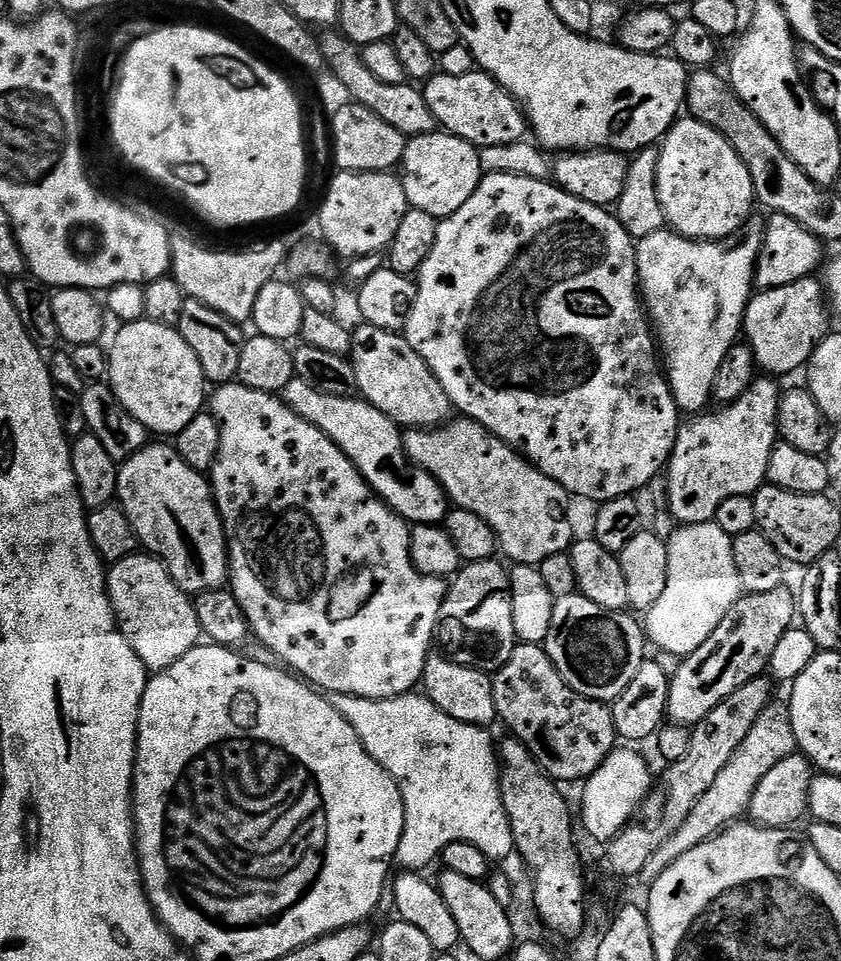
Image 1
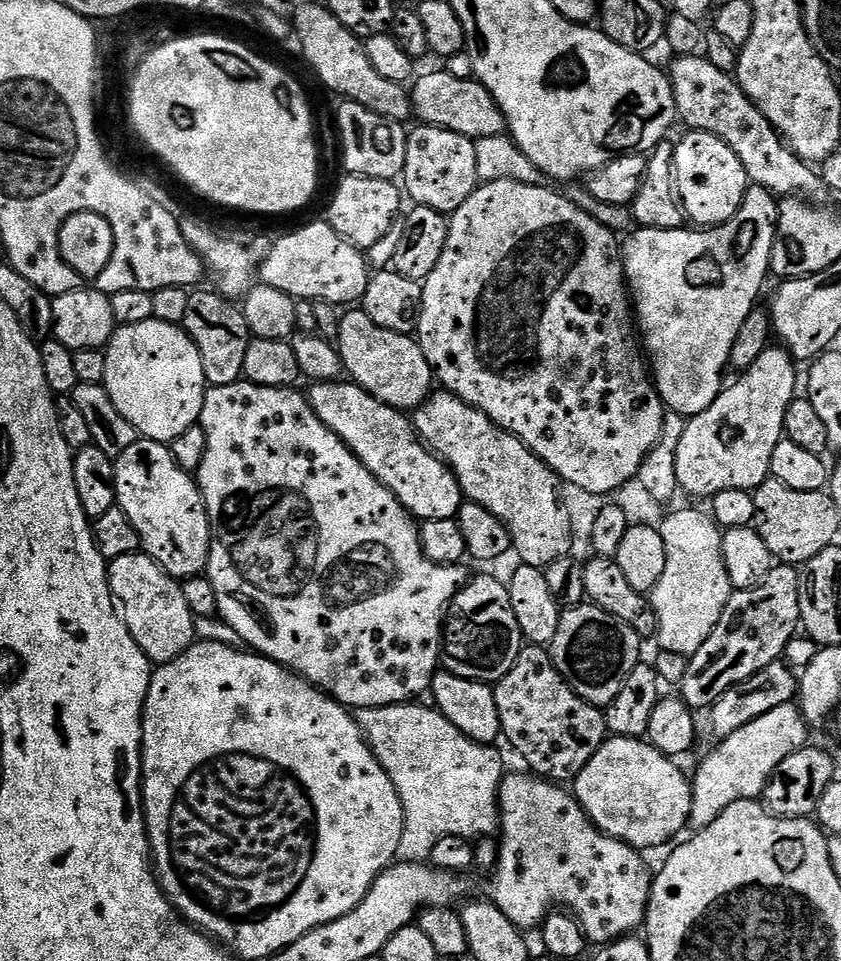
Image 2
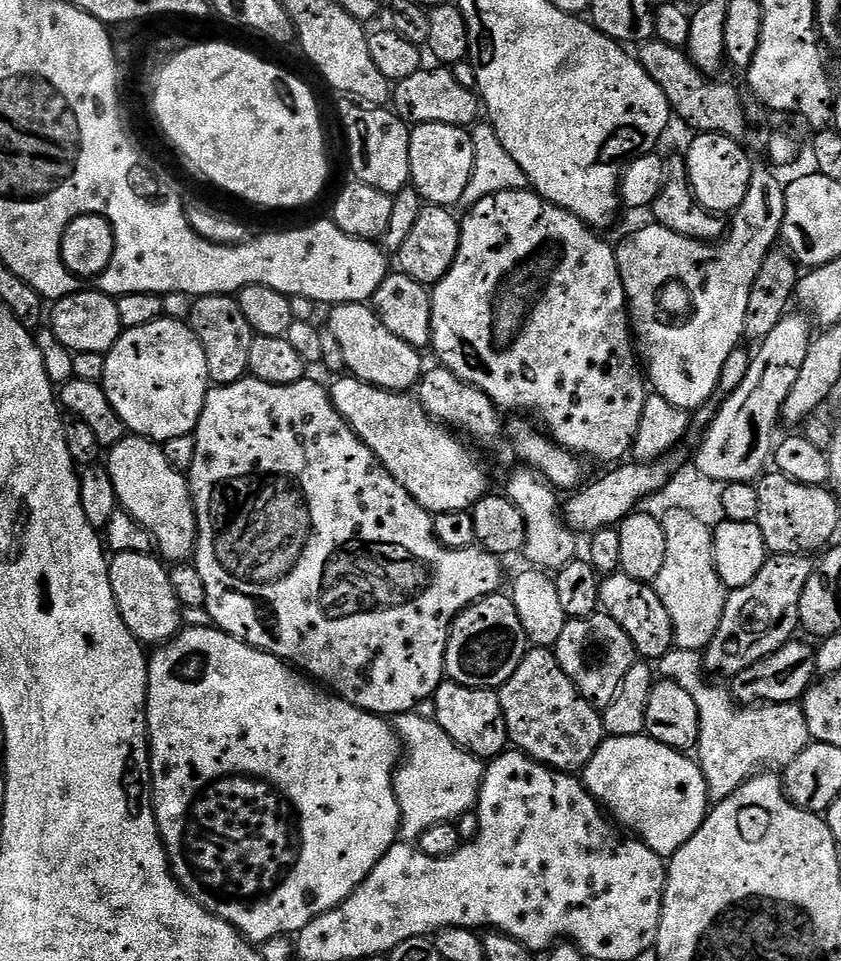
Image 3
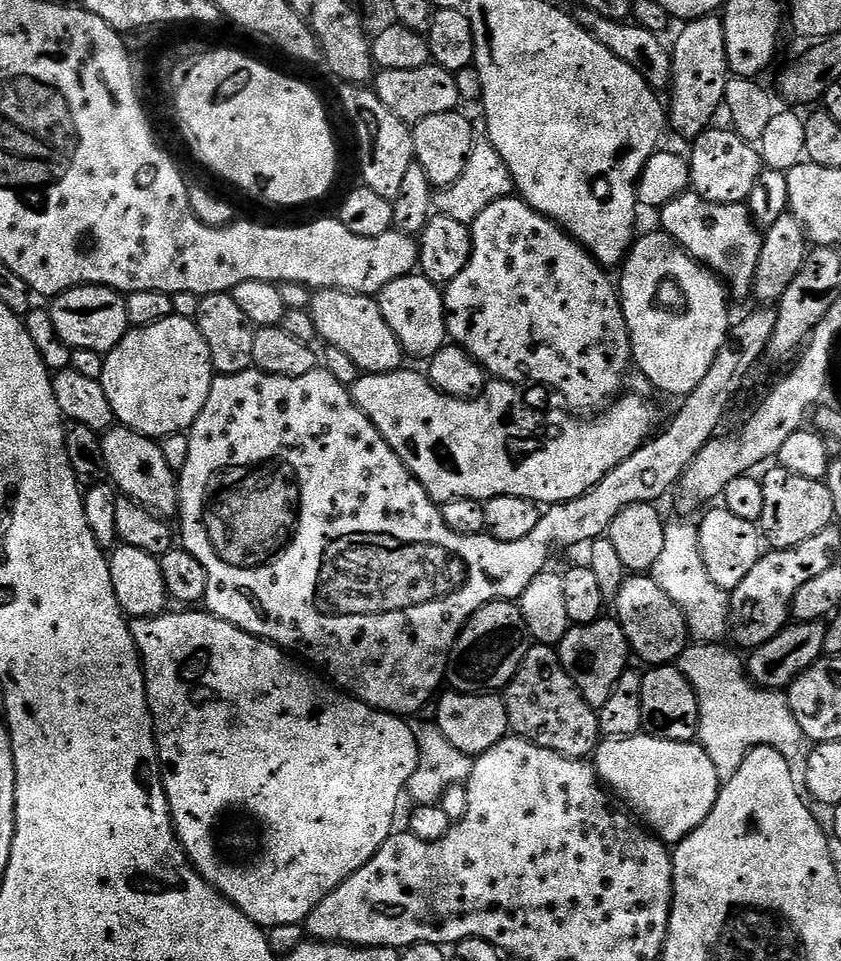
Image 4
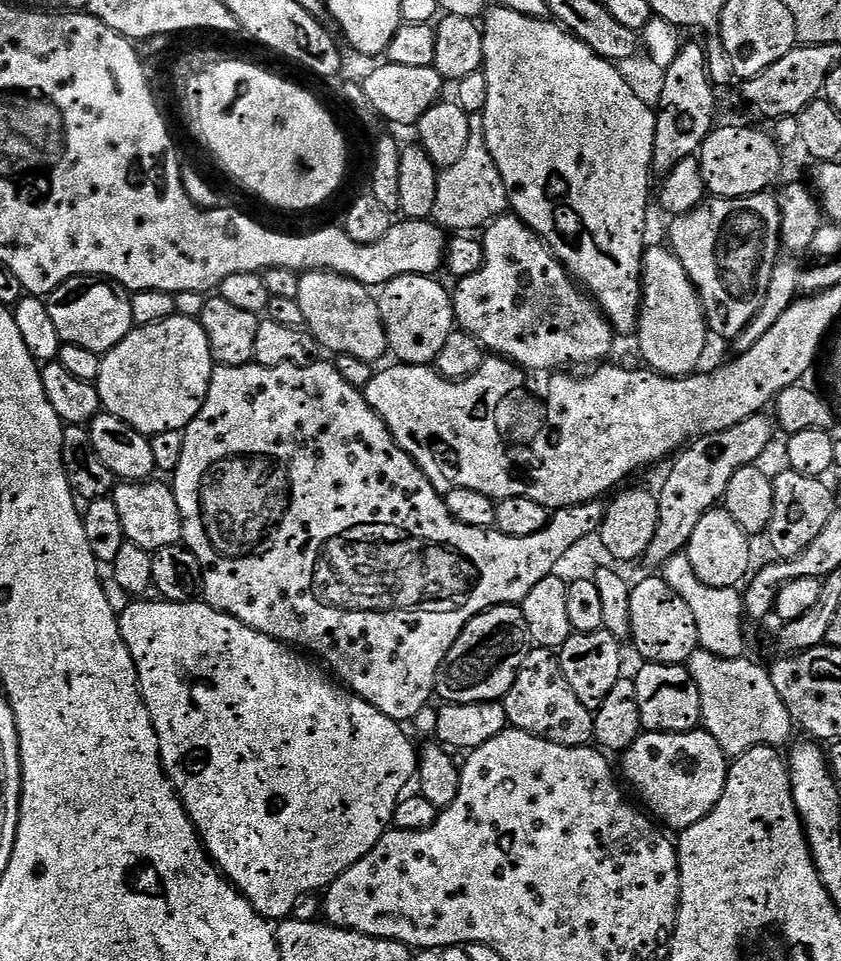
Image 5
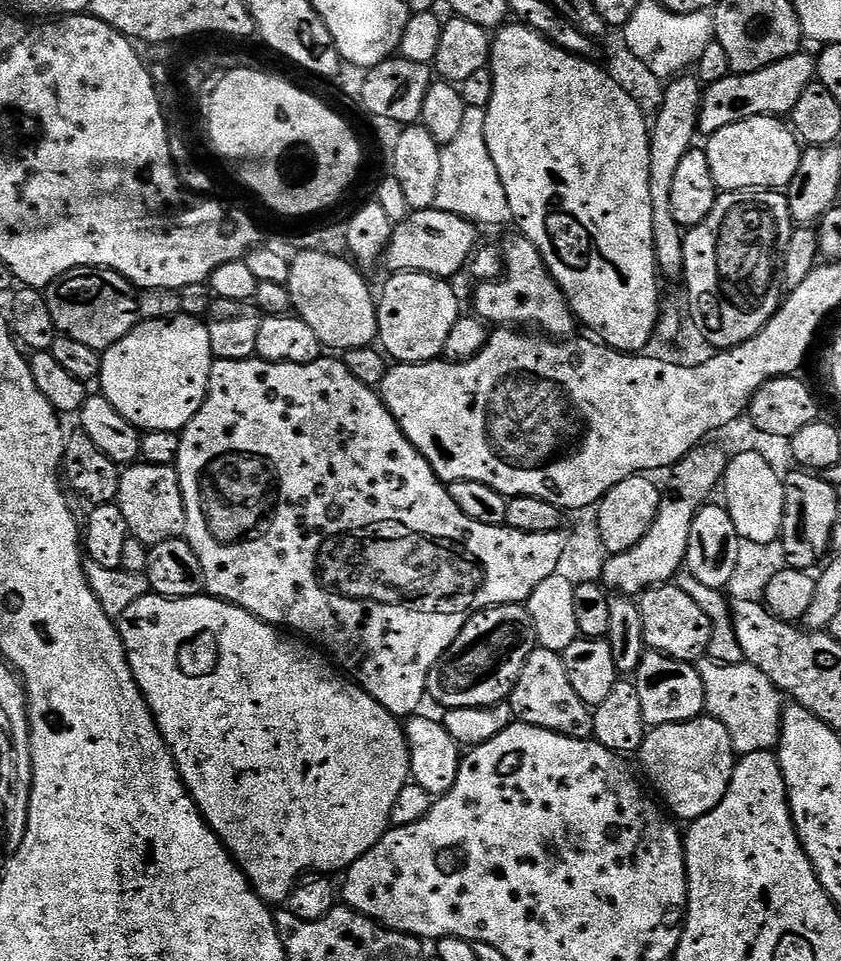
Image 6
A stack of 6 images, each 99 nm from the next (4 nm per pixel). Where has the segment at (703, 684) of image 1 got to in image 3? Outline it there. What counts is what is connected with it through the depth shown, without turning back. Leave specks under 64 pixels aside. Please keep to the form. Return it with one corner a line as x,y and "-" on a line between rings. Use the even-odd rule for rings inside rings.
769,555
762,570
758,570
758,578
754,578
754,582
728,592
722,622
718,622
714,638
702,653
704,672
709,677
736,676
742,670
754,666
754,662
774,654
774,650
778,650
797,635
800,628
802,590
813,569
808,560
807,555

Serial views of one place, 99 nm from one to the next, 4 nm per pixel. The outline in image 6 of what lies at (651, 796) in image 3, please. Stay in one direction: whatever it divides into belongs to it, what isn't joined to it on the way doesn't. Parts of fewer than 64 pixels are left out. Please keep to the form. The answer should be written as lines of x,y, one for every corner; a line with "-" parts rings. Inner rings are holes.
705,714
690,722
651,729
640,743
638,759
649,782
656,787
655,795
662,801
663,807
677,821
691,822
722,802
738,756
722,722

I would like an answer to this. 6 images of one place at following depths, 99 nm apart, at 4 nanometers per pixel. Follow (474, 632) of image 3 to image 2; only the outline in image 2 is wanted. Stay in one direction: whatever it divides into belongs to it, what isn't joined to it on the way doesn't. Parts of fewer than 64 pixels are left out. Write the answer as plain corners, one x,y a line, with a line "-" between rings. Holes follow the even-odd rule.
473,575
452,599
452,607
444,621
442,633
442,668
458,678
495,685
518,662
518,654
526,646
518,618
510,606
507,583
496,576

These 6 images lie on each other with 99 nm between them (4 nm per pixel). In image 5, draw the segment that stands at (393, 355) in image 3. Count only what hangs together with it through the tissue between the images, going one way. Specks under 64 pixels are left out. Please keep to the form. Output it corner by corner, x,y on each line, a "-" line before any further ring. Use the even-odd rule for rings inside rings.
313,270
300,276
296,300
302,306
307,331
311,332
321,349
329,348
332,354
354,354
354,358
362,358
369,362
377,362
376,360
386,356
388,339
382,326
380,306
377,297
365,285
351,280
348,276
339,276
337,272

